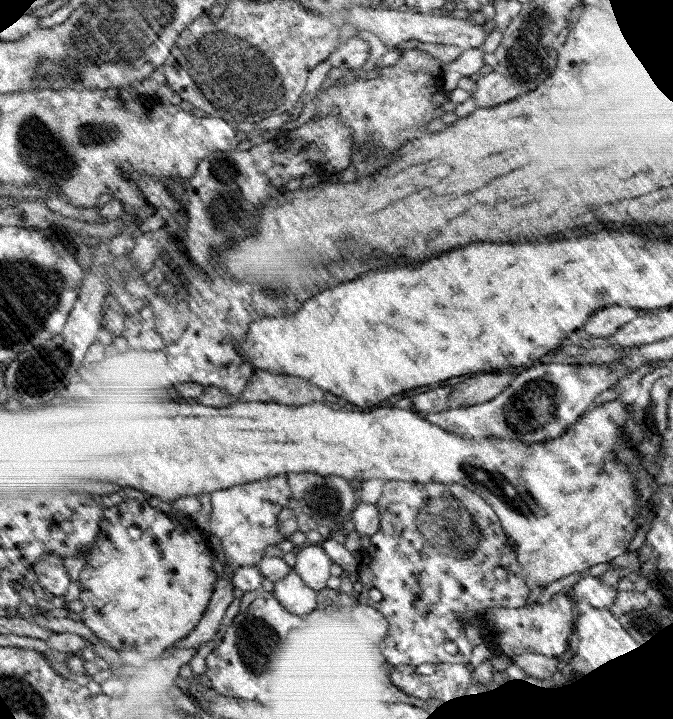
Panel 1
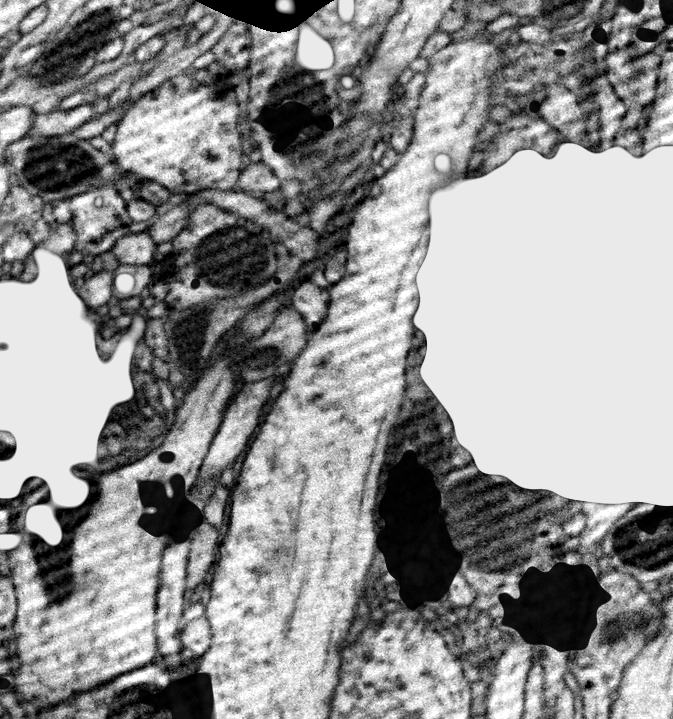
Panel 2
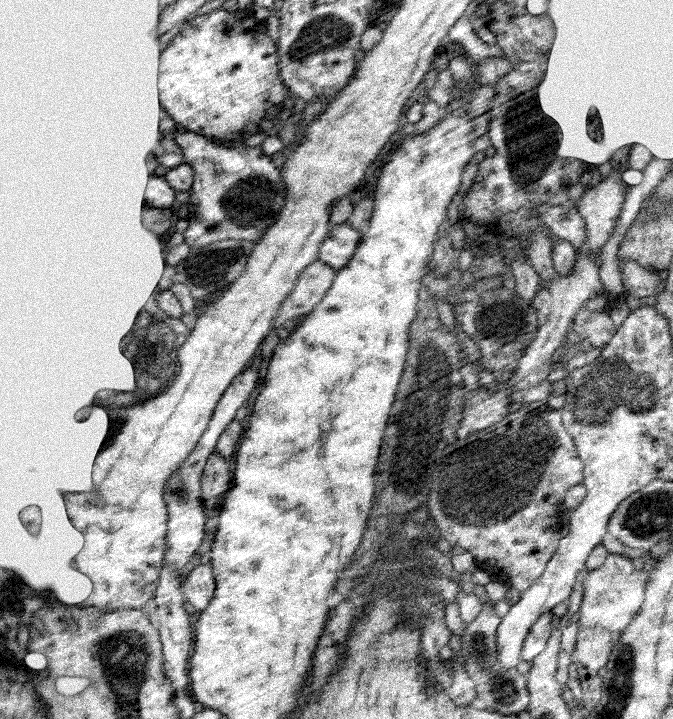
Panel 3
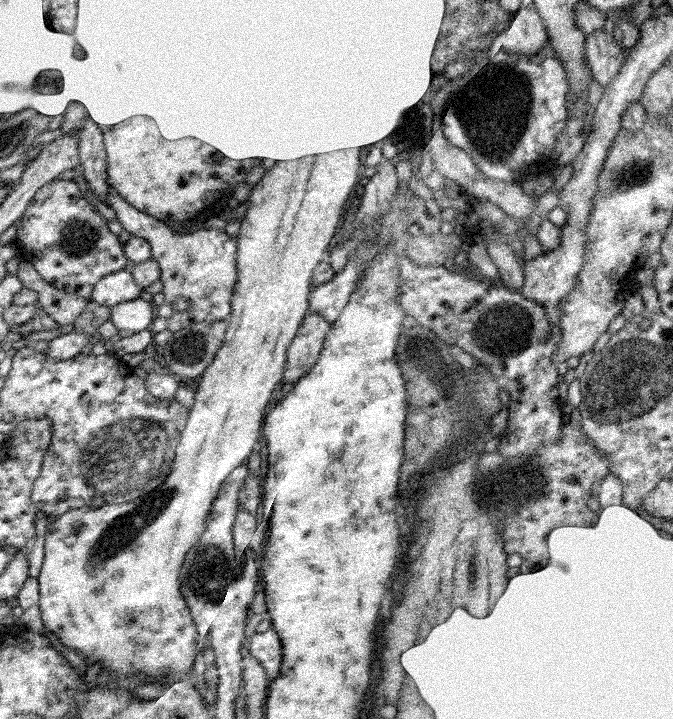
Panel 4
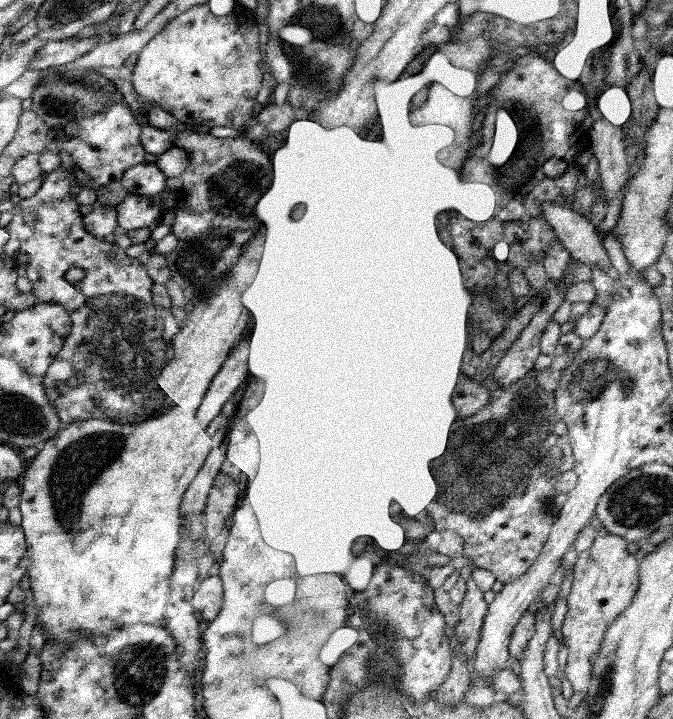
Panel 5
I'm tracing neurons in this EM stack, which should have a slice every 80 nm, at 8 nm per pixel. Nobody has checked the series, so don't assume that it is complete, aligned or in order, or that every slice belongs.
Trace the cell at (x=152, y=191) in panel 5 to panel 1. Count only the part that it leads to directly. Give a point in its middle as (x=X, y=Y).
(x=293, y=591)

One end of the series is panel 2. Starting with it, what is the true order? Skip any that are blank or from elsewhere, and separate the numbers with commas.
2, 5, 3, 4, 1

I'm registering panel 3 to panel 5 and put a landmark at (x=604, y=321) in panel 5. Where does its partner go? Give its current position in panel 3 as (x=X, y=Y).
(x=615, y=334)

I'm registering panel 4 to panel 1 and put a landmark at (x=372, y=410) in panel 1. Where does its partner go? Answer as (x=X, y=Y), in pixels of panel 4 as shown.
(x=260, y=421)

